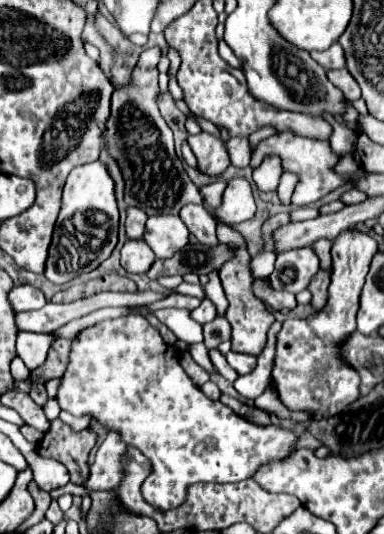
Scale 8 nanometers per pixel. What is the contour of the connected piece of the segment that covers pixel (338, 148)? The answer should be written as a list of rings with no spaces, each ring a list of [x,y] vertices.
[[[325,114],[325,119],[327,122],[331,122],[331,124],[333,124],[333,128],[335,128],[335,132],[333,132],[331,140],[329,140],[331,150],[333,150],[337,156],[345,156],[347,152],[355,150],[357,134],[353,134],[353,132],[351,132],[351,130],[347,130],[345,126],[341,126],[335,117],[329,116],[329,114]]]

